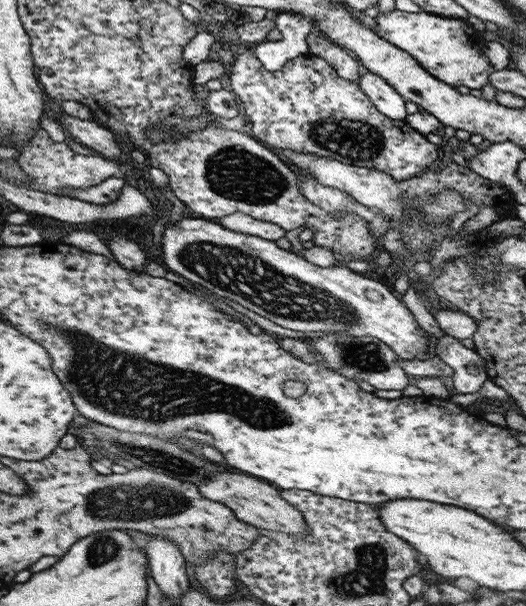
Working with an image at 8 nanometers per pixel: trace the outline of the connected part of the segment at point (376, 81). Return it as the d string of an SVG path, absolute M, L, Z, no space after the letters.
M362 69L356 84L383 116L387 116L391 120L404 120L407 116L403 105L404 98L399 96L397 91L380 77Z

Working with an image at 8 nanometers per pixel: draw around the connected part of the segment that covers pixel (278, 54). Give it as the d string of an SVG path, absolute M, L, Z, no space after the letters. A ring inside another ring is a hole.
M280 12L273 18L273 25L282 34L282 38L277 41L263 40L255 43L251 52L255 55L255 58L261 62L261 67L268 72L274 72L280 70L287 60L299 56L299 54L305 54L308 52L308 46L305 42L305 36L314 31L313 19L311 17L305 17L301 14L292 12Z

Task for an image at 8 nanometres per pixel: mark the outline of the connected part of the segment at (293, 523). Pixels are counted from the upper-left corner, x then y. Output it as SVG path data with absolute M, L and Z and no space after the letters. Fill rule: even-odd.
M213 472L198 484L197 492L207 500L219 502L219 504L226 506L233 512L233 516L237 520L255 528L263 527L263 529L283 532L287 535L293 535L293 537L301 537L301 539L307 537L307 526L305 526L301 512L297 512L293 506L287 504L285 500L281 500L275 487L254 477L229 472Z

